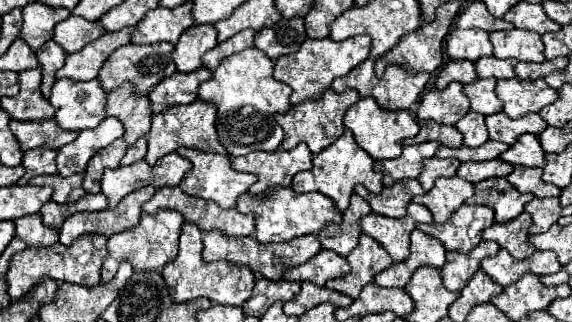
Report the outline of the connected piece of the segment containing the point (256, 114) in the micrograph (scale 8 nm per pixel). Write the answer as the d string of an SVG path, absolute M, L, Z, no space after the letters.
M250 47L220 63L212 79L198 87L198 97L218 107L218 141L232 157L248 155L252 151L276 151L282 141L282 127L274 115L290 109L292 89L276 81L272 77L272 69L274 61L266 57L264 51Z

